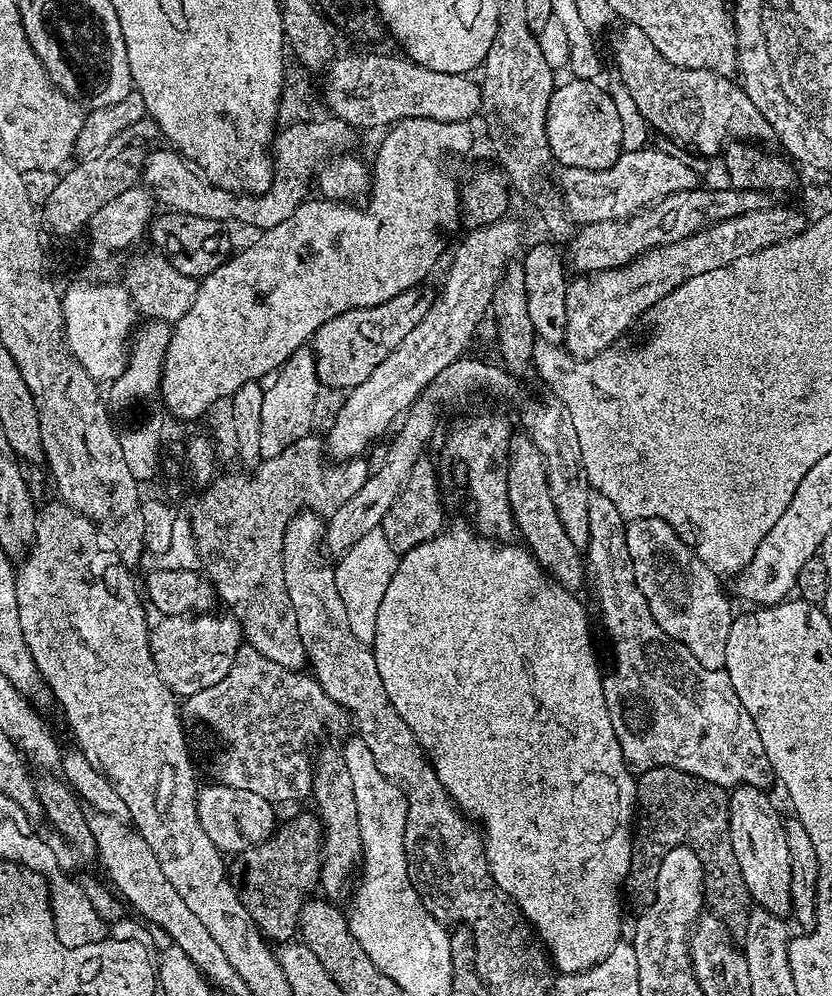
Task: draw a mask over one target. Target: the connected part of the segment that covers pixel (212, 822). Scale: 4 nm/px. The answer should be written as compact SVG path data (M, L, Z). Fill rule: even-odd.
M213 782L206 787L203 785L197 791L196 805L203 830L222 854L239 854L246 849L254 848L269 839L277 827L275 805L262 798L260 794L251 793L250 790L234 789Z

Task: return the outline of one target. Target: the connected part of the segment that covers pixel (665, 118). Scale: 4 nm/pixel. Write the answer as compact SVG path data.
M625 23L624 29L616 36L612 48L616 54L616 72L619 83L628 87L630 95L634 98L638 109L642 112L642 117L648 123L649 129L653 133L661 132L664 136L669 136L672 140L677 140L680 144L693 144L695 151L705 158L719 157L725 144L732 142L768 142L773 139L772 127L766 118L750 102L750 98L745 94L743 87L735 79L727 76L719 76L710 70L690 70L682 66L674 66L662 54L658 54L658 46L638 30L638 26Z

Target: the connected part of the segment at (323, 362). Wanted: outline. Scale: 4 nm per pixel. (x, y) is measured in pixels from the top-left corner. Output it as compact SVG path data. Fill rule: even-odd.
M419 287L406 290L378 306L366 306L346 310L338 314L338 318L330 318L310 341L311 351L316 357L316 363L320 367L320 377L325 389L344 388L351 390L356 388L422 322L422 318L432 308L432 300L420 293Z

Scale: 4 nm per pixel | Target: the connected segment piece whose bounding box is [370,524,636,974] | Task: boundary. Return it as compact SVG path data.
M462 524L445 527L433 540L422 542L399 557L394 578L390 578L382 606L378 606L376 639L370 647L378 662L378 674L382 674L382 686L386 686L386 694L394 710L398 710L402 722L410 726L414 738L418 738L424 747L433 770L457 809L478 822L482 829L484 853L496 887L532 925L533 933L546 949L557 973L584 972L606 958L606 954L621 939L620 888L622 892L630 870L636 780L631 776L630 765L624 759L622 746L618 746L618 738L610 722L610 710L604 697L606 685L600 677L592 632L588 629L588 612L579 600L581 597L553 580L527 547L515 548L512 542L481 538L474 534L471 527L468 528Z

